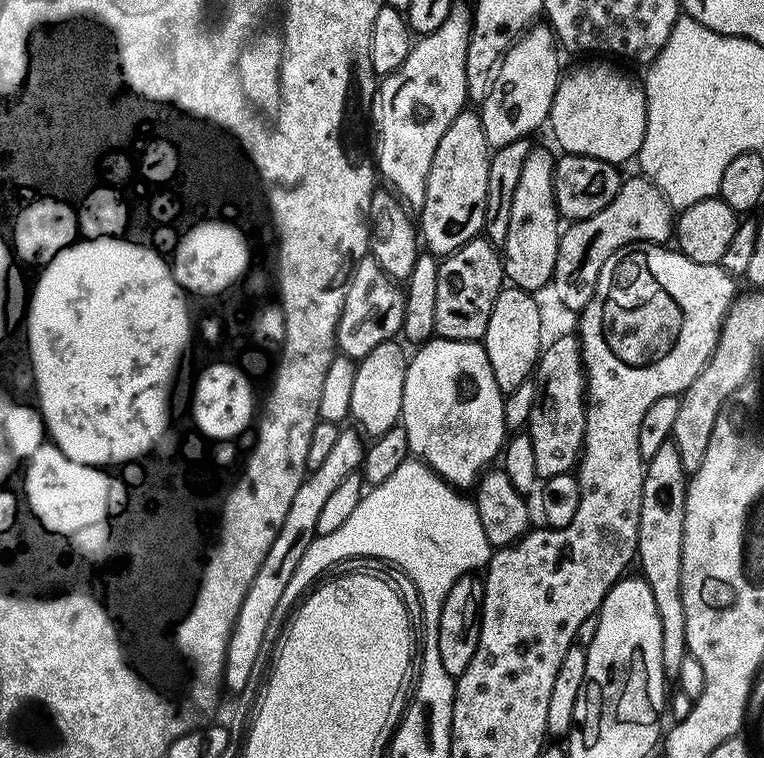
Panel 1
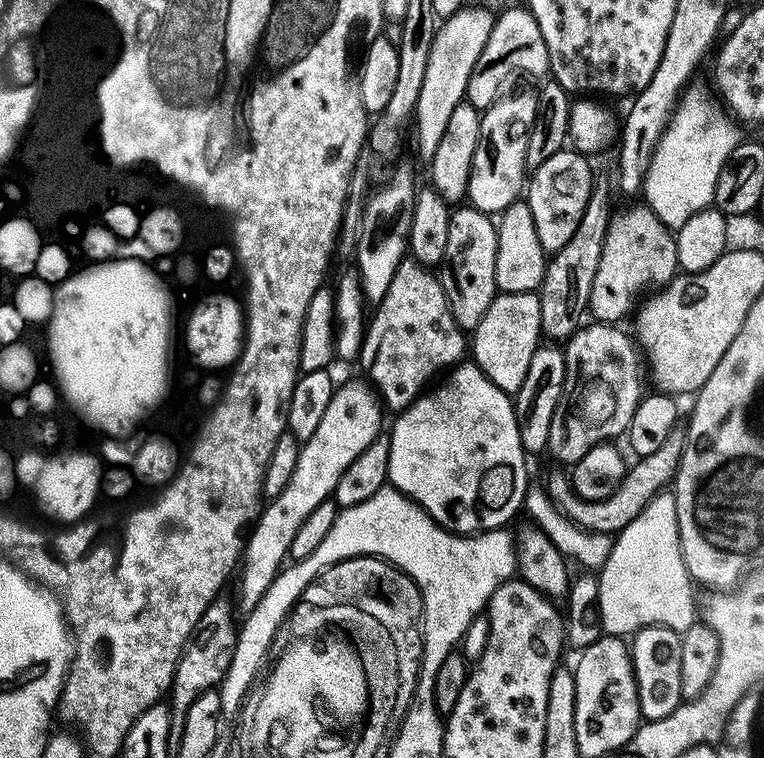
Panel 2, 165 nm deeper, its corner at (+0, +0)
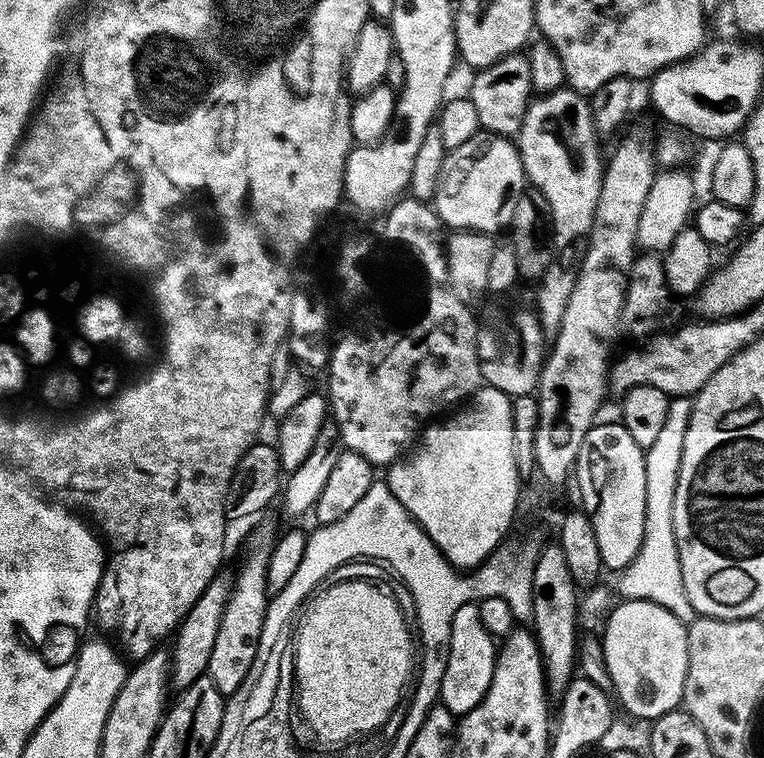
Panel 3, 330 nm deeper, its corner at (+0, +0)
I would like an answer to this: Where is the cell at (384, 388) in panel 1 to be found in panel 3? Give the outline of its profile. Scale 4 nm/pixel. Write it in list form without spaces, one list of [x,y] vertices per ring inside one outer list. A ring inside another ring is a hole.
[[[258,525],[256,533],[248,540],[248,549],[244,552],[240,573],[237,574],[236,581],[233,579],[230,584],[228,600],[225,602],[224,613],[221,616],[221,624],[218,626],[217,638],[210,653],[206,673],[225,698],[234,694],[248,677],[248,671],[258,651],[259,635],[262,634],[263,620],[266,618],[270,599],[266,570],[273,543],[274,535],[272,536],[271,526]]]

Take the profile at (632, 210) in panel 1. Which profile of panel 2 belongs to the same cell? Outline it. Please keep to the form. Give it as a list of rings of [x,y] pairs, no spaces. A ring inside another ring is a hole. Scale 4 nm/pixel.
[[[641,206],[628,208],[625,212],[617,211],[612,217],[612,223],[608,225],[602,262],[594,278],[591,315],[596,315],[593,317],[601,324],[619,325],[619,320],[626,319],[628,315],[629,319],[637,311],[638,301],[645,293],[652,289],[665,288],[676,279],[680,271],[673,229],[667,228],[652,208]]]

